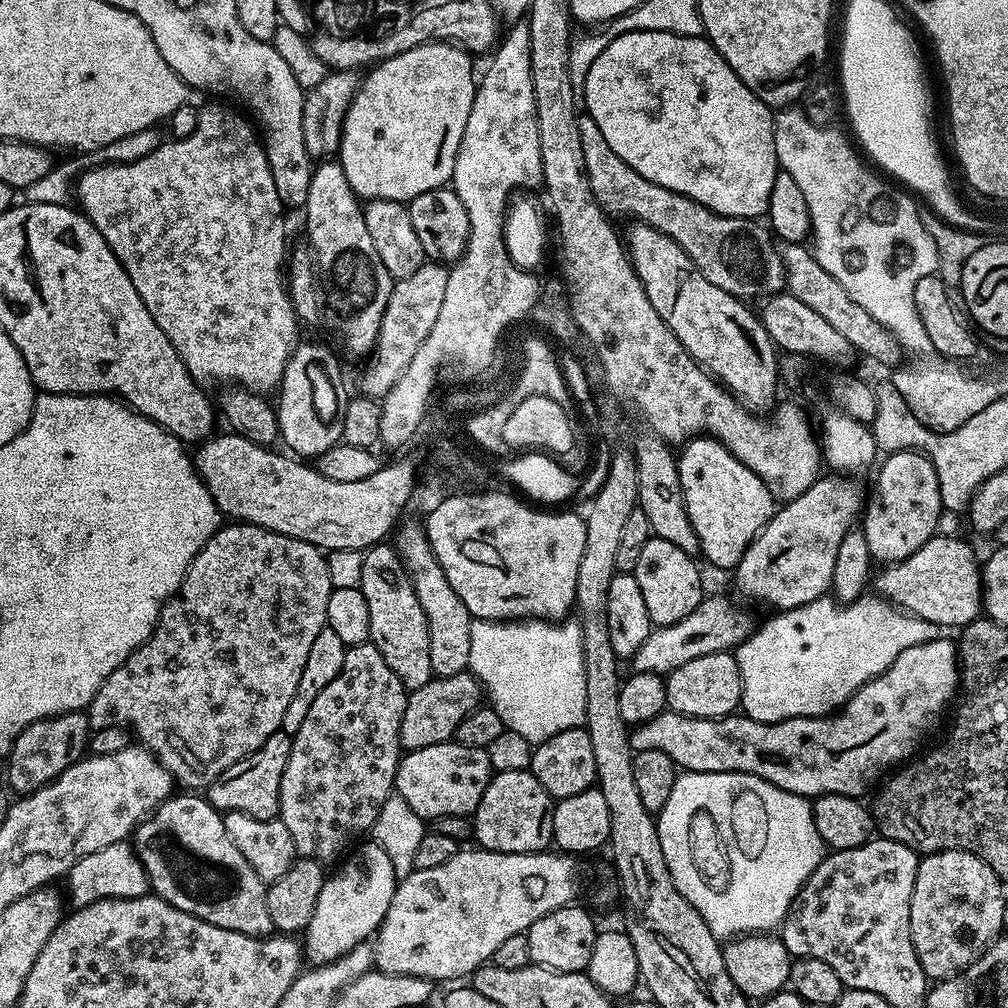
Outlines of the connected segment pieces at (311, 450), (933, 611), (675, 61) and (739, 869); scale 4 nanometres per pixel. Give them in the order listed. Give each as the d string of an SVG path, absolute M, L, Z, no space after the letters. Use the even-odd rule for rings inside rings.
M304 339L297 343L286 362L278 395L280 404L275 405L275 410L280 427L279 439L282 444L284 440L283 447L289 453L300 458L315 458L341 443L342 422L346 419L350 391L344 385L344 372L340 369L339 358L326 345Z
M937 534L928 539L910 558L891 566L881 567L874 576L874 588L886 600L891 600L897 608L912 613L926 622L938 625L941 630L959 630L970 621L977 619L982 612L982 564L976 561L976 552L964 540L956 536Z
M630 32L614 38L606 50L598 55L590 68L585 80L585 96L583 107L594 122L598 122L598 130L602 130L602 138L606 138L606 146L626 162L642 178L662 186L666 190L674 190L702 206L706 206L711 212L717 212L723 216L741 216L747 220L755 220L763 217L770 206L770 190L774 190L774 178L778 171L776 163L776 147L774 146L774 112L769 105L763 104L756 95L751 92L734 74L734 70L722 58L722 54L703 35L696 37L682 37L674 33L666 32Z
M681 771L674 782L674 790L670 790L670 798L666 798L666 806L655 817L658 830L658 842L662 842L662 854L666 858L666 866L674 878L674 886L702 914L702 918L710 926L717 938L735 938L741 934L768 932L783 925L784 915L792 905L798 890L810 878L810 874L826 855L826 845L818 834L818 826L812 817L811 799L795 796L781 788L775 788L757 776L747 776L741 772L686 772ZM696 808L706 814L714 813L720 821L720 829L727 840L736 840L736 884L732 884L732 892L724 892L724 896L716 896L716 892L708 892L700 880L696 880L696 872L692 872L692 864L688 864L688 840L684 840L684 828L688 828L688 812L696 812Z

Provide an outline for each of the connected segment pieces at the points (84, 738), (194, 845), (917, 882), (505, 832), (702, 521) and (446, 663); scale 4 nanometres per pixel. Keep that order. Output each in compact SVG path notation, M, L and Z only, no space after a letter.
M83 711L63 712L60 716L34 722L26 726L22 734L18 734L14 746L8 752L7 787L16 794L36 792L42 786L57 780L69 766L81 760L89 748L90 725Z
M173 794L156 807L155 812L140 823L134 833L134 847L139 856L144 872L148 876L151 891L166 902L170 902L178 910L186 914L194 914L214 926L222 926L226 930L241 932L247 936L271 936L274 929L270 922L270 910L266 910L265 881L254 874L254 866L246 862L242 850L226 834L226 826L221 813L215 806L200 794Z
M947 848L927 853L921 859L914 878L914 894L910 898L910 934L918 962L929 981L939 982L967 968L997 936L1004 924L1004 888L991 866L976 855L961 848Z
M530 770L496 772L472 815L475 841L491 852L543 851L552 841L554 808L552 796Z
M698 436L683 445L678 452L678 463L686 514L693 524L694 533L697 534L702 556L716 568L735 569L746 554L746 550L752 545L752 539L763 530L768 524L768 519L772 517L774 511L772 495L752 470L742 462L738 462L734 454L730 454L725 444L710 436Z
M401 523L395 536L395 550L412 578L418 602L422 602L422 614L426 614L433 677L439 678L465 671L470 662L470 630L474 617L468 613L458 594L454 594L454 586L450 586L450 578L446 578L446 570L442 570L438 558L434 558L434 550L428 541L425 525Z

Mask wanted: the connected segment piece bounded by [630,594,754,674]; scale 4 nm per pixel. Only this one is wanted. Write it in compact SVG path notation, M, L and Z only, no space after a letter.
M705 595L682 622L674 622L674 626L656 628L638 646L638 650L630 658L632 672L655 672L667 674L678 670L678 666L686 666L686 662L694 662L694 658L703 658L715 652L732 652L747 636L754 631L752 616L744 608L739 608L732 600L724 596Z

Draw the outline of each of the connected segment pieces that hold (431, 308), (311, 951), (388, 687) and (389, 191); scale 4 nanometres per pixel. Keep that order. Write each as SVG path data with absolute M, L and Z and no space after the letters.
M428 260L414 274L393 283L390 301L387 303L382 325L379 326L379 336L365 361L366 371L358 378L357 389L361 395L380 400L396 384L434 326L442 308L448 278L448 268L445 265Z
M373 840L365 842L343 861L340 872L325 879L318 894L318 903L302 938L305 961L313 967L339 960L350 949L367 941L379 929L393 901L398 883L393 863L380 844Z
M371 642L367 644L354 644L345 651L342 670L338 674L338 678L334 678L334 682L330 682L330 686L326 686L326 690L322 690L322 694L318 694L318 698L314 698L314 702L310 706L302 726L298 726L298 730L292 736L290 758L288 759L286 770L282 774L279 819L283 820L286 830L290 830L290 838L294 838L297 857L321 862L329 862L328 860L336 859L339 861L361 839L359 836L363 832L364 835L371 833L374 822L382 810L382 806L386 806L386 798L390 798L394 794L396 771L400 765L402 755L400 727L404 721L404 711L408 705L408 694L409 689L404 687L404 684L398 678L398 674L394 674L394 670L390 670L390 666L386 666L386 658L382 658L382 654L378 654L378 646L374 646Z
M443 42L419 44L375 65L359 81L356 97L350 102L344 119L338 159L346 170L346 182L361 201L399 200L407 202L426 190L443 188L451 181L462 130L470 118L470 106L478 87L477 73L472 73L473 57L465 49Z

